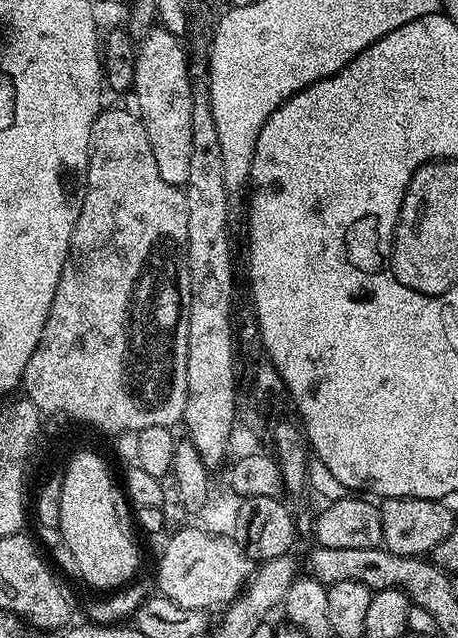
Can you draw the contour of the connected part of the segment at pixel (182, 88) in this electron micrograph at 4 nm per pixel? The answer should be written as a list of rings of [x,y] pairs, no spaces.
[[[153,28],[139,43],[136,51],[136,71],[132,90],[136,94],[138,117],[146,128],[146,136],[150,140],[150,148],[154,152],[154,161],[158,164],[158,172],[162,180],[171,186],[183,187],[190,169],[190,80],[188,79],[188,60],[186,46],[179,37],[163,28]]]

